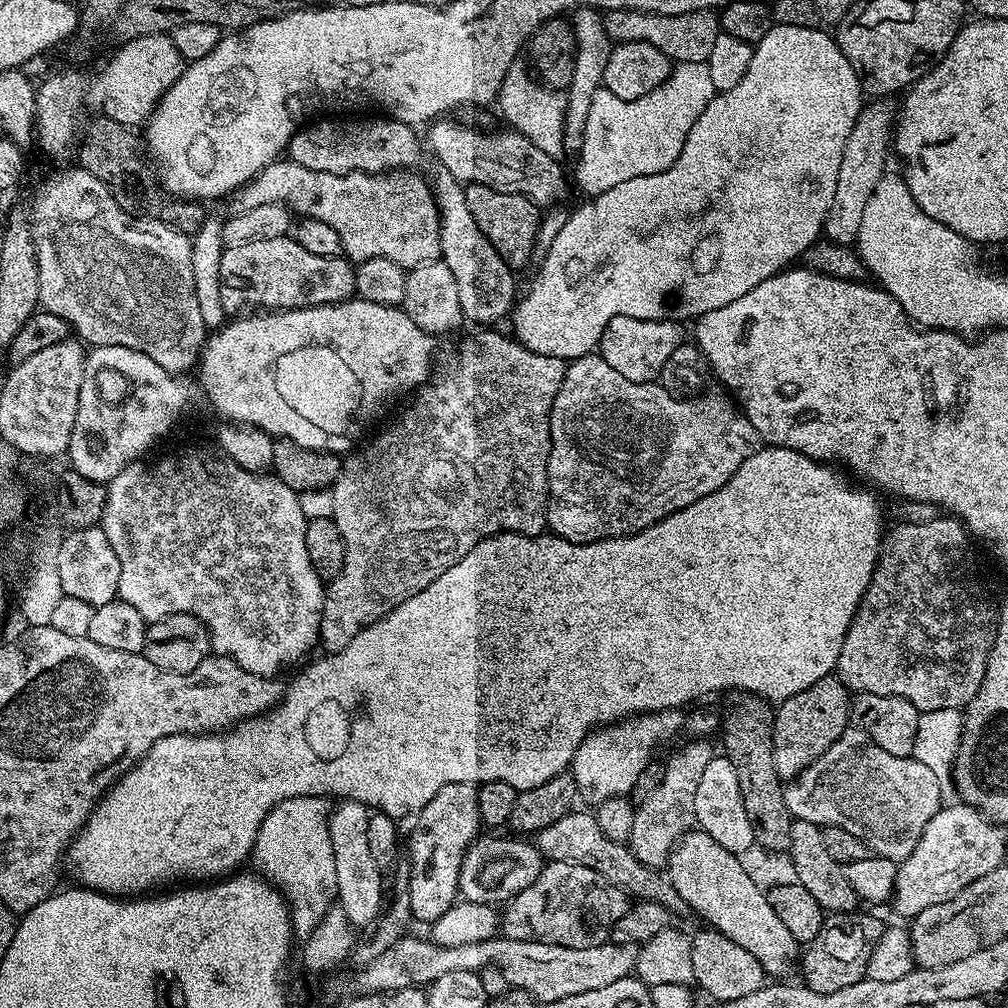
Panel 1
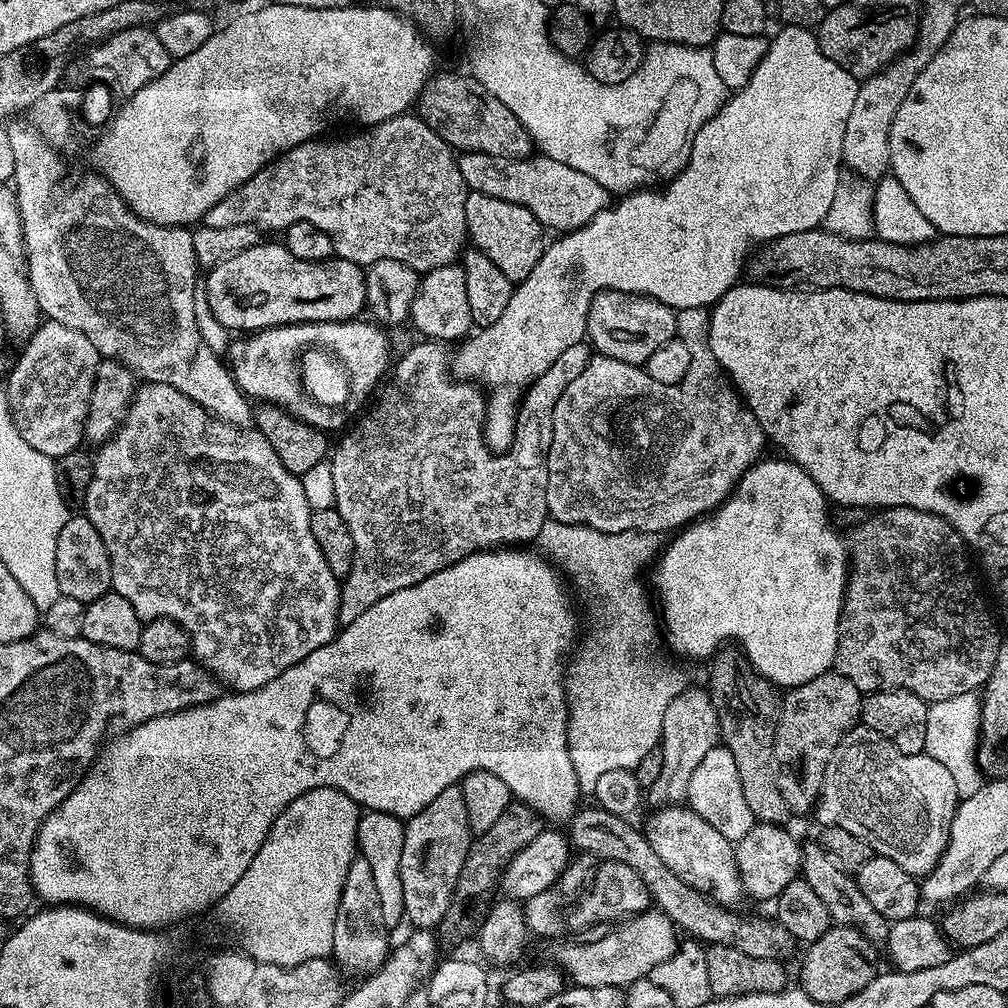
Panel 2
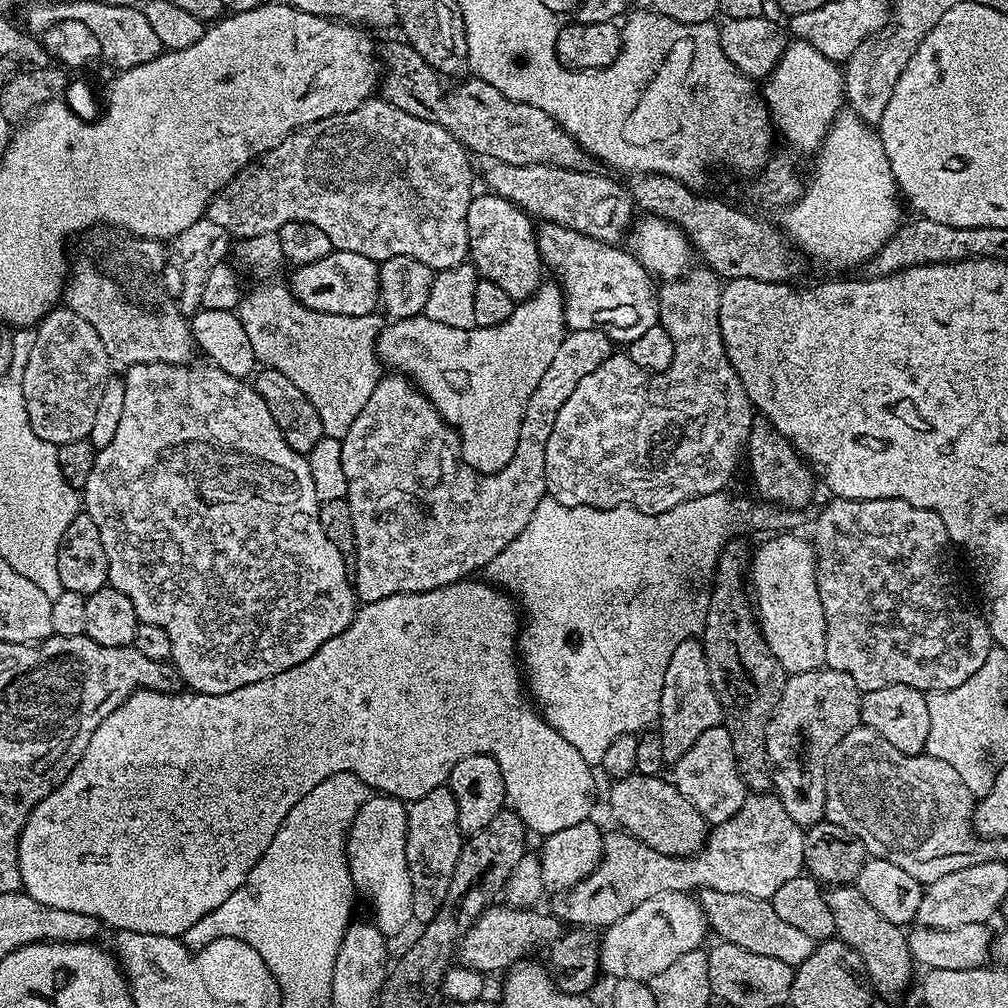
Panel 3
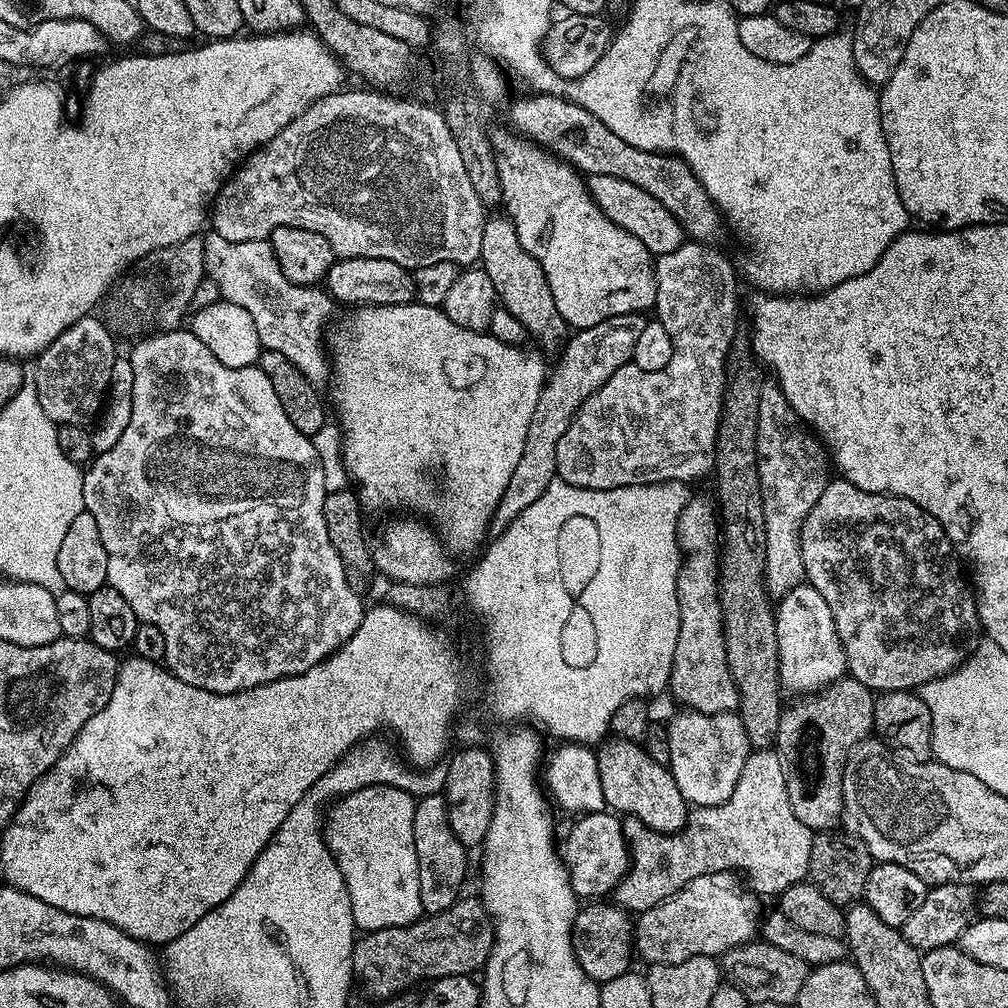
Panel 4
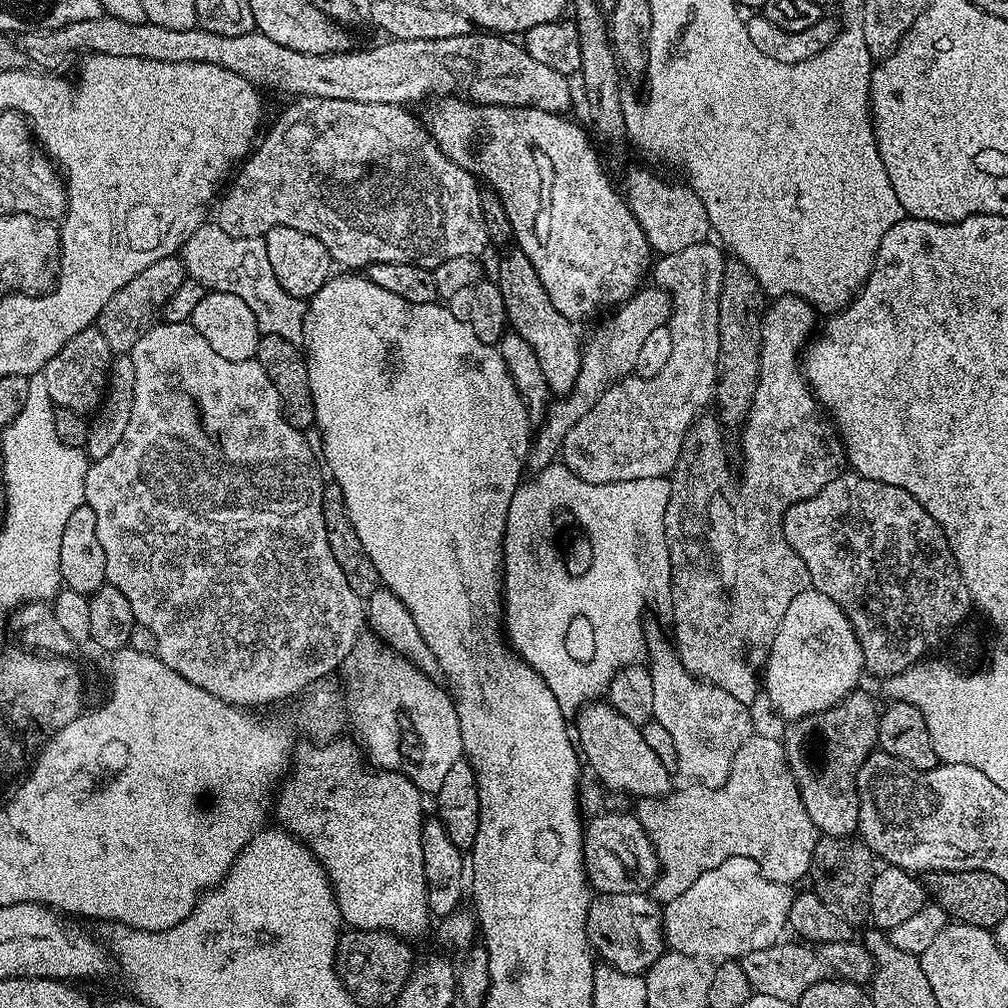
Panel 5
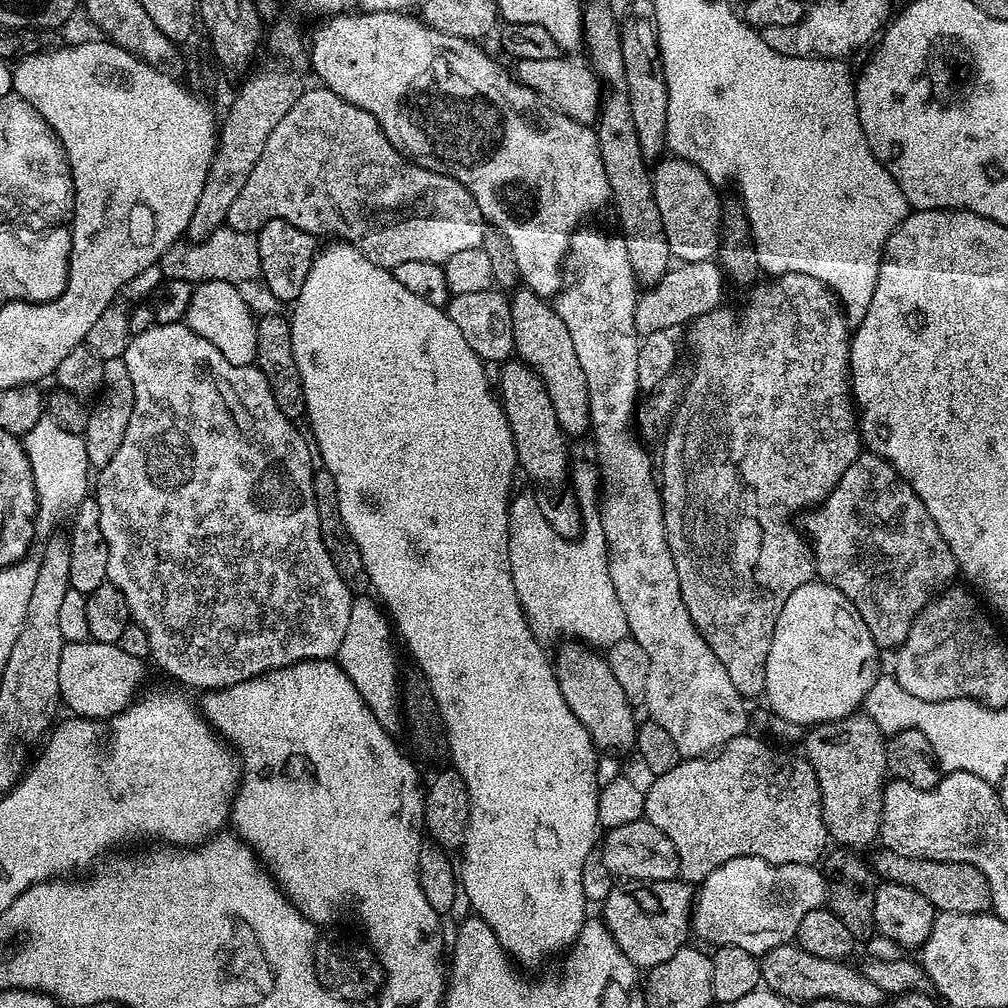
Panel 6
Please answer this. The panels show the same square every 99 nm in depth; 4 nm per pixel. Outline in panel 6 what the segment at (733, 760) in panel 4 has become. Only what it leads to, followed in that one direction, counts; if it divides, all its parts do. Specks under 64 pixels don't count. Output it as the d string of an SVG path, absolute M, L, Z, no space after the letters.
M584 231L572 233L566 257L566 283L556 293L554 307L558 318L566 322L566 330L570 330L578 363L586 373L588 413L592 419L590 432L596 435L596 452L600 455L598 471L603 499L598 507L608 543L610 578L618 594L618 602L622 602L631 639L646 650L649 658L649 678L642 699L644 704L648 703L647 715L662 726L670 738L674 738L674 746L678 746L681 757L704 758L749 731L748 708L744 705L747 703L734 682L730 682L726 666L718 662L714 650L710 650L694 626L690 610L686 610L686 602L682 602L678 572L674 570L674 560L664 533L664 507L654 460L640 449L641 441L628 433L628 423L633 423L638 411L636 396L639 397L641 391L638 386L638 333L634 326L638 281L626 258L626 246L621 239L611 240L604 232Z

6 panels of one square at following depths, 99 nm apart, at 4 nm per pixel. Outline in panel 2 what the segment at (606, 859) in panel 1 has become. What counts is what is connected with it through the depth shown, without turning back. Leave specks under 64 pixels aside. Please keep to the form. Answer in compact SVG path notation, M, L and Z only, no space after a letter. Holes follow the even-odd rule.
M581 807L570 820L571 847L589 852L592 855L589 857L599 858L601 861L617 860L633 868L642 878L651 903L659 911L665 912L681 933L705 945L725 944L734 950L742 950L742 954L750 954L750 958L787 961L786 958L794 947L794 941L791 934L779 922L772 918L763 920L760 916L743 916L742 913L736 912L740 910L733 910L731 907L709 900L698 890L686 886L686 882L682 882L682 878L678 878L678 874L674 874L670 866L666 866L662 858L658 858L658 854L654 854L654 846L650 846L647 835L641 829L639 832L630 824L632 822L623 816L615 816L606 811L596 811L596 813L583 808ZM599 820L604 824L599 824Z

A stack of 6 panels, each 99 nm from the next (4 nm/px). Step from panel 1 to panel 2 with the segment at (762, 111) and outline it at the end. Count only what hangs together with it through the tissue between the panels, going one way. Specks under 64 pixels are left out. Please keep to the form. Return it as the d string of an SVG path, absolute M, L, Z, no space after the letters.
M784 26L779 30L781 32L776 37L771 37L768 40L766 54L762 58L762 62L758 62L754 74L750 74L747 82L741 88L735 89L725 99L721 108L702 127L696 129L696 137L692 143L690 158L686 162L686 166L679 174L671 177L665 183L668 184L665 188L648 186L643 190L633 190L621 195L617 199L620 200L617 204L615 201L611 206L604 208L586 226L575 228L573 232L563 233L559 238L556 238L553 244L551 241L545 247L542 258L538 258L538 266L534 266L534 270L530 270L530 274L513 287L510 302L506 302L506 310L502 310L502 318L498 318L498 322L494 322L490 326L473 331L457 347L461 348L454 352L450 360L453 376L464 382L475 382L487 389L484 440L493 452L497 454L507 452L514 440L516 409L520 407L522 393L546 370L550 370L550 366L558 358L558 354L562 354L562 350L566 350L572 344L581 343L587 337L590 306L597 294L605 290L630 292L654 298L673 310L708 308L717 304L722 298L722 294L726 294L726 290L730 290L741 279L740 271L743 268L745 271L746 261L757 246L763 246L786 234L805 232L811 228L821 227L827 221L828 210L836 197L837 189L840 187L838 172L840 168L842 169L846 121L850 119L850 110L854 110L854 98L858 96L860 84L857 77L849 74L842 66L838 66L838 62L831 60L821 50L815 35L809 29Z

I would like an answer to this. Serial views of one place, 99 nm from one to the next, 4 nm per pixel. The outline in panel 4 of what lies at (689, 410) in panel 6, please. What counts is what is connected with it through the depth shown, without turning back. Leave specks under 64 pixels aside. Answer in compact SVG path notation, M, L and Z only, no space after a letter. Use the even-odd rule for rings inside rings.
M764 386L760 390L756 419L756 465L760 475L766 522L766 587L773 597L779 598L785 596L791 588L797 588L804 580L800 531L806 514L814 510L814 502L818 502L818 498L822 498L822 490L826 490L830 479L830 457L820 437L809 431L800 415L792 409L788 399L784 397L784 391L778 386L771 387ZM689 500L678 518L678 542L682 553L678 574L680 629L668 688L684 703L681 705L685 709L713 716L718 712L736 712L740 707L740 695L726 662L724 611L720 609L722 525L717 505L709 500Z

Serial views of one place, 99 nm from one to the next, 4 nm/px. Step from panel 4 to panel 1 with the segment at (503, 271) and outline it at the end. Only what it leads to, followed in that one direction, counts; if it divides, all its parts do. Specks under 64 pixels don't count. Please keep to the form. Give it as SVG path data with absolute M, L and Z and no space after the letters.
M481 184L467 185L464 193L466 194L466 206L470 206L470 214L474 214L474 222L478 222L478 230L482 230L482 234L486 234L486 238L490 238L490 246L494 246L494 250L498 250L502 262L506 262L513 270L519 270L531 258L532 252L537 251L536 235L542 219L541 209L525 196L506 194L502 190L494 190L490 186Z

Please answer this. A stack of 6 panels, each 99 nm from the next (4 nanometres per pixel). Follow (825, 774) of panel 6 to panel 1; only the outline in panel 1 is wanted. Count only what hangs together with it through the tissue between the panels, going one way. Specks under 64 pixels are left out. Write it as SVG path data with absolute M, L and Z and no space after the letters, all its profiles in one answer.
M835 675L814 682L788 700L779 701L772 721L774 766L781 781L794 780L844 733L850 724L850 692Z

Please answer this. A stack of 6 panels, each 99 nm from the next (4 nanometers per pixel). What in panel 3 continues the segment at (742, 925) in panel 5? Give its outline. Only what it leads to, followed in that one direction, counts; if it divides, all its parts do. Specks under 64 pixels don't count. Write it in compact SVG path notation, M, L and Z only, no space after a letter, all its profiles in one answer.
M667 892L658 894L654 898L646 898L642 906L634 906L626 918L618 918L610 927L603 929L600 942L600 967L603 975L612 976L616 980L642 980L647 981L654 978L654 974L659 974L661 970L666 970L666 966L682 958L682 954L690 954L690 950L700 948L703 945L704 935L709 935L708 919L704 916L704 911L699 899L695 895L687 892Z

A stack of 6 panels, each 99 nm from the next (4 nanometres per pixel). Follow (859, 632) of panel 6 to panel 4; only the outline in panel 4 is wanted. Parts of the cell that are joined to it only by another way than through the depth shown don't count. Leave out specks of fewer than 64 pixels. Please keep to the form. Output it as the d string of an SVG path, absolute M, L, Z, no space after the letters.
M801 582L797 588L791 588L785 596L779 597L776 614L776 633L778 634L778 658L780 659L780 683L783 691L795 694L811 694L828 687L835 680L845 679L848 663L842 642L836 633L834 618L830 614L830 606L814 590L811 584Z

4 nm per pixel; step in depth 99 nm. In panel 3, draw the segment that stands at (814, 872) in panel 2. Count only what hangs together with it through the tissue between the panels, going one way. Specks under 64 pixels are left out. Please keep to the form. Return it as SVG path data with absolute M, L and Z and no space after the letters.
M851 884L829 887L826 895L830 910L834 913L836 936L852 948L871 987L884 996L902 995L912 980L912 968L914 969L908 932L901 925L882 918L882 914L878 914L878 910L874 910L874 906L870 906L870 902L866 902L866 898L862 898L860 891Z

